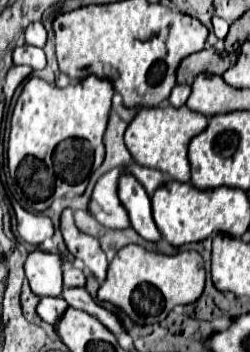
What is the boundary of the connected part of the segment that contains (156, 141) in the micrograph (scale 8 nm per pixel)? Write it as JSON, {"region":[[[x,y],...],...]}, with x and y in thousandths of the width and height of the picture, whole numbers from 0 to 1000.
{"region":[[[588,304],[564,310],[500,372],[500,412],[532,446],[572,474],[612,474],[668,491],[684,509],[748,520],[756,514],[756,457],[748,418],[756,401],[828,361],[828,332],[780,321],[748,304]]]}

